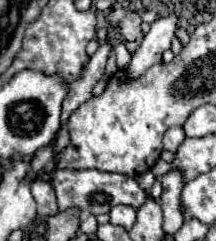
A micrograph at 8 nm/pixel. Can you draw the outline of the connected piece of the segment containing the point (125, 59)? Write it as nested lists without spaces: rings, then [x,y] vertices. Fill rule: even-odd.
[[[119,43],[114,47],[114,54],[119,69],[125,67],[130,62],[131,55],[123,43]]]

